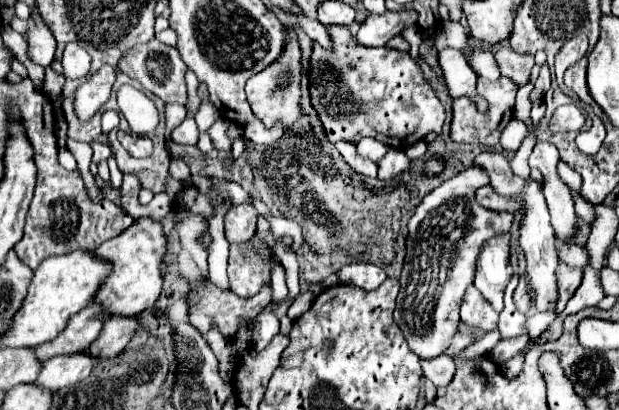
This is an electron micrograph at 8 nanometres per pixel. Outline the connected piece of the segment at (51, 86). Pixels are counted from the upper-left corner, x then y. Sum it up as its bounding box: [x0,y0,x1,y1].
[42,68,65,100]

